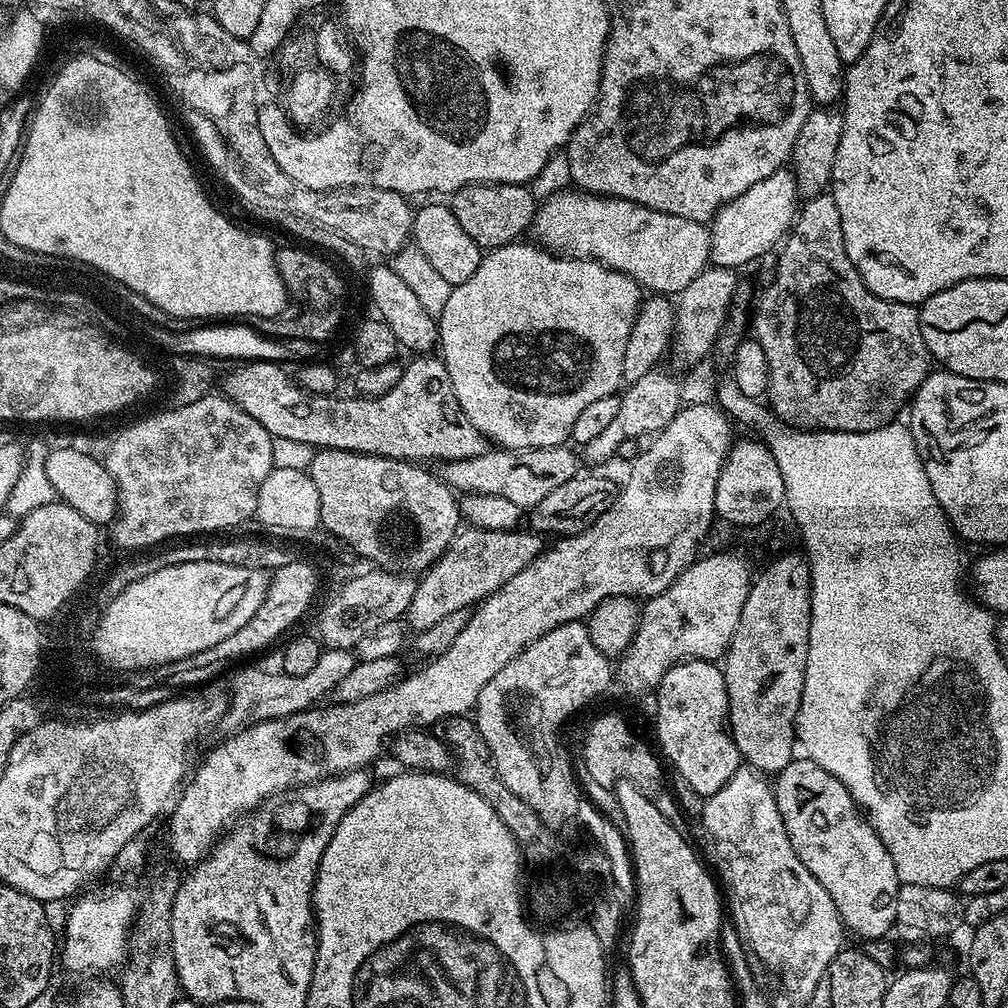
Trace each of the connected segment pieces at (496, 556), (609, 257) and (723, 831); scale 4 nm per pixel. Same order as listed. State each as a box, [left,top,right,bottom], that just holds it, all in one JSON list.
[[406,527,542,630],[530,190,712,294],[702,768,846,1002]]

